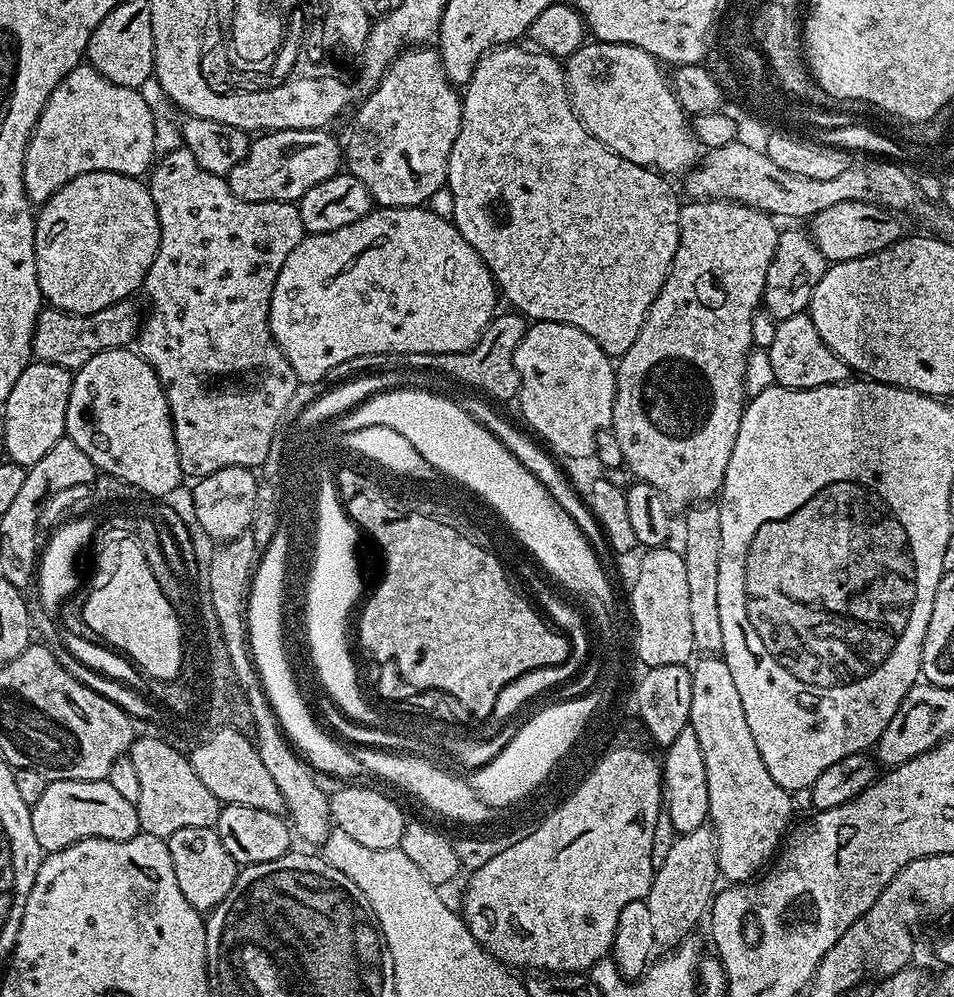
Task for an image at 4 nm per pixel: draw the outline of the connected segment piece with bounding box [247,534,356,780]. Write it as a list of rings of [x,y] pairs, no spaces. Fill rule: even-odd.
[[[275,534],[257,561],[252,576],[251,594],[248,596],[248,645],[252,654],[253,667],[259,674],[260,684],[267,694],[267,700],[271,702],[275,710],[280,727],[289,743],[307,757],[307,763],[315,771],[350,780],[355,777],[353,775],[356,774],[356,768],[350,764],[348,756],[335,745],[334,739],[329,737],[328,732],[321,725],[312,724],[310,714],[304,710],[302,700],[298,692],[294,690],[290,670],[284,660],[284,652],[280,644],[280,609],[286,605],[286,598],[284,598],[286,585],[282,582],[282,575],[288,572],[289,566],[290,534]]]

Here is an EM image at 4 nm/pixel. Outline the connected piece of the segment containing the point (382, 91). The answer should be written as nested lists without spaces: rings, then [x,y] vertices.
[[[409,46],[392,61],[374,91],[363,97],[364,105],[356,112],[352,133],[342,156],[347,171],[352,173],[366,190],[370,190],[373,205],[381,208],[418,208],[427,205],[434,190],[448,182],[450,150],[462,126],[462,96],[446,78],[439,51],[432,46]]]

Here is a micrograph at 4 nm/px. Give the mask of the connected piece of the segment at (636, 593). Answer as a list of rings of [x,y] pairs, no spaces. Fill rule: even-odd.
[[[672,546],[650,548],[643,553],[632,580],[632,620],[636,623],[636,652],[648,668],[687,665],[696,643],[690,627],[690,593],[686,583],[686,562]]]

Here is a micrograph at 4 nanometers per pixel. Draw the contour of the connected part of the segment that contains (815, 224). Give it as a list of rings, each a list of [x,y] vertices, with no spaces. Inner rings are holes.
[[[838,202],[817,216],[811,217],[810,235],[812,241],[822,250],[830,262],[853,260],[869,256],[888,248],[905,235],[906,229],[899,215],[870,202]]]

